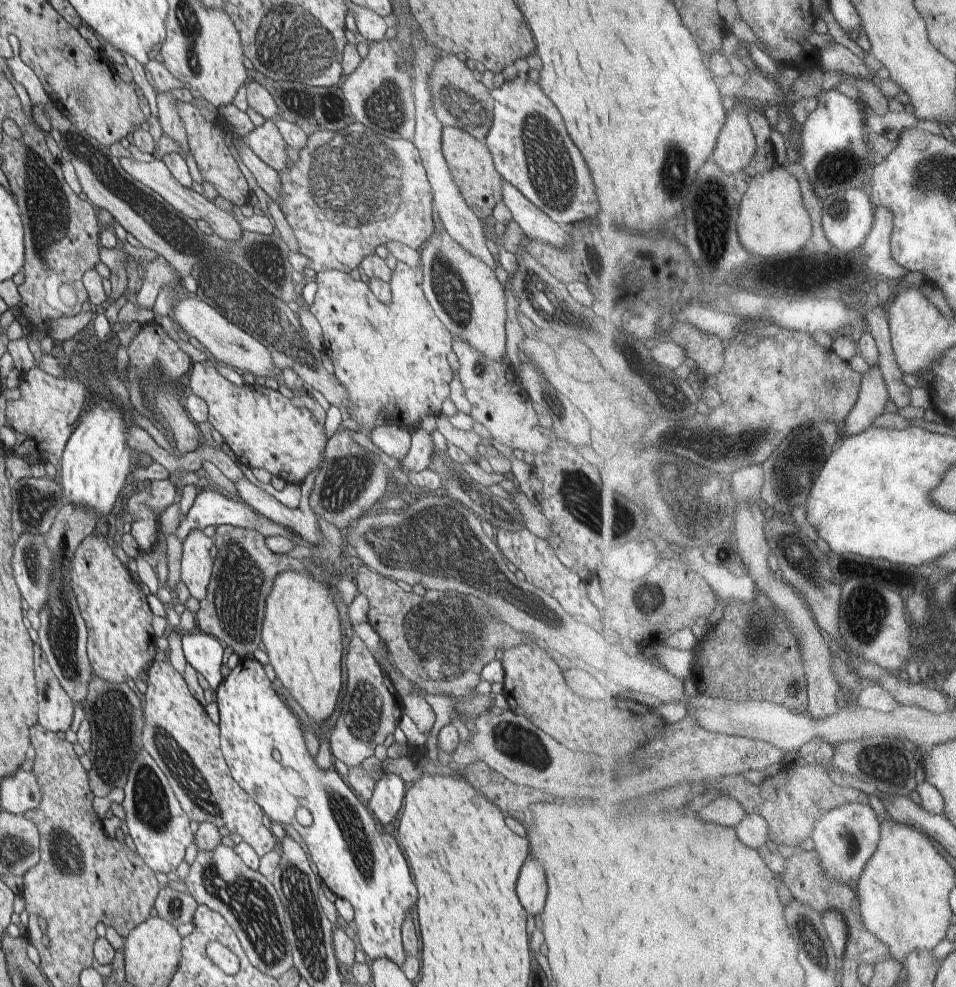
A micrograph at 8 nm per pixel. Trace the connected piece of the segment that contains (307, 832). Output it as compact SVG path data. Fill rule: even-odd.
M241 658L238 666L232 668L228 678L217 687L220 747L230 775L271 821L280 823L293 834L304 838L318 876L336 894L336 898L346 899L354 907L352 926L356 930L358 947L372 960L388 958L402 966L406 958L401 936L402 924L406 912L417 902L418 892L407 859L397 844L396 835L390 828L381 827L368 805L354 795L335 767L320 771L315 766L315 760L306 748L301 722L270 683L260 662L254 658ZM300 807L306 807L314 817L314 822L308 827L301 826L296 820L296 810L300 810Z

